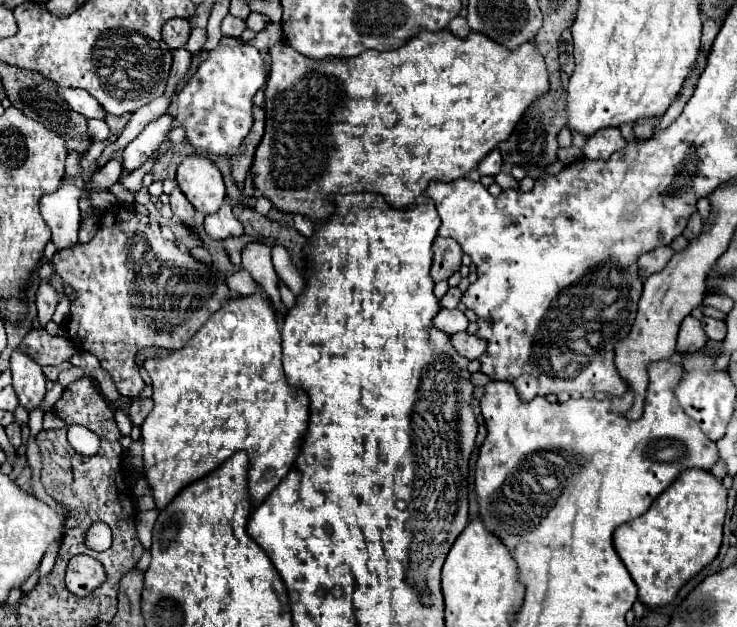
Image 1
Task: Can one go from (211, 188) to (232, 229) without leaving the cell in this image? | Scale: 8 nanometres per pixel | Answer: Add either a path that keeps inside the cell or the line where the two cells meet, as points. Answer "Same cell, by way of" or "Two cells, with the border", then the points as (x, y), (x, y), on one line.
Two cells, with the border (202, 216), (216, 213), (223, 206), (223, 203), (227, 201)

